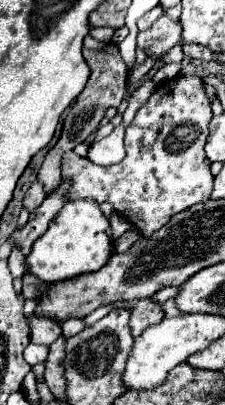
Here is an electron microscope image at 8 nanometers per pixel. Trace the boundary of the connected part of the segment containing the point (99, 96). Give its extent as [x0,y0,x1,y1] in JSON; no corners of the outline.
[38,43,128,193]

